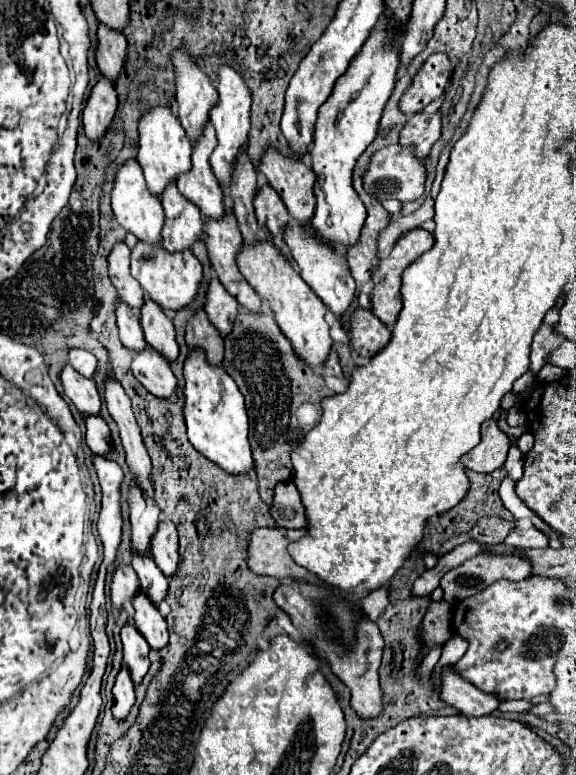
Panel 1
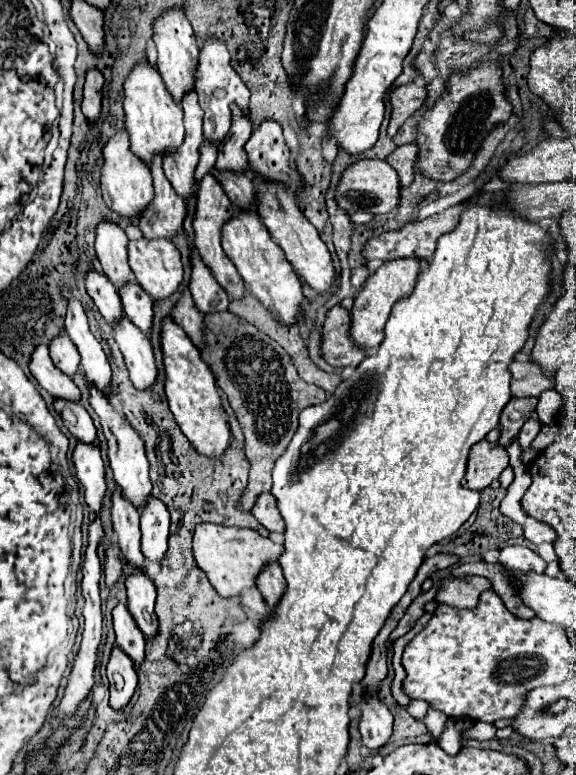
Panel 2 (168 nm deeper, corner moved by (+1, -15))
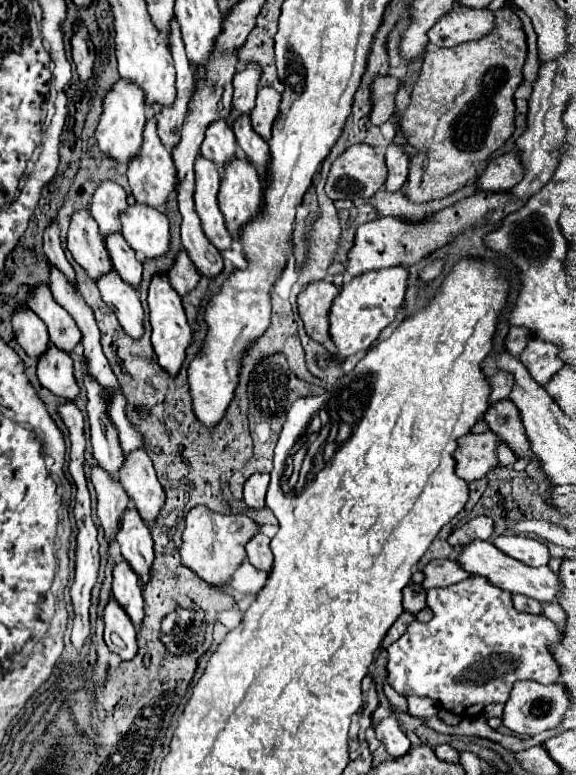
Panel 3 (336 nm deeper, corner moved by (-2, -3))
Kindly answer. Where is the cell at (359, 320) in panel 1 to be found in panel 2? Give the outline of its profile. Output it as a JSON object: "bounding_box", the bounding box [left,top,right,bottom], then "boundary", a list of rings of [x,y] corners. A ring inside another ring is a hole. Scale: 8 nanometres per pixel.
{"bounding_box":[322,306,368,368],"boundary":[[[334,306],[328,312],[328,318],[324,322],[322,352],[326,362],[332,366],[358,368],[358,364],[368,356],[368,352],[352,344],[352,336],[348,336],[348,324],[352,324],[352,314],[342,306]]]}

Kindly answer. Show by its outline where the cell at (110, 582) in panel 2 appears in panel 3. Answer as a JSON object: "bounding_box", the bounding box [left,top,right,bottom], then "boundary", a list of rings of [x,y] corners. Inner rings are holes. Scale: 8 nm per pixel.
{"bounding_box":[91,460,129,536],"boundary":[[[93,460],[91,464],[91,482],[97,492],[97,516],[105,528],[105,536],[111,536],[119,530],[119,520],[129,508],[129,496],[117,478],[107,476],[103,468]]]}

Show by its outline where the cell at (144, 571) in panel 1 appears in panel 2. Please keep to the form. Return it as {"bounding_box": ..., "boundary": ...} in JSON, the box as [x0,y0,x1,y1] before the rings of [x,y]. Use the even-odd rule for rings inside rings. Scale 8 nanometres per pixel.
{"bounding_box":[112,490,148,572],"boundary":[[[116,490],[112,498],[112,522],[114,532],[118,536],[118,546],[122,550],[122,556],[140,572],[148,572],[146,558],[140,550],[140,514],[138,510],[126,502],[120,496],[120,490]]]}

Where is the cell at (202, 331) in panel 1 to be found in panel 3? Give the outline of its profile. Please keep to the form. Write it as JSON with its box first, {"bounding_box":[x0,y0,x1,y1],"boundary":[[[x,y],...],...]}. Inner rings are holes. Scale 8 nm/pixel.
{"bounding_box":[169,250,199,296],"boundary":[[[181,250],[175,258],[175,264],[169,270],[169,280],[171,286],[177,290],[179,296],[185,296],[189,290],[195,288],[195,284],[199,282],[199,270],[195,268],[195,264],[191,262],[191,258],[187,256],[185,250]]]}

